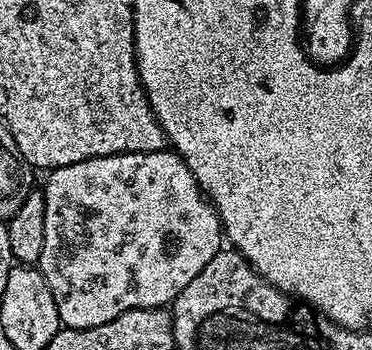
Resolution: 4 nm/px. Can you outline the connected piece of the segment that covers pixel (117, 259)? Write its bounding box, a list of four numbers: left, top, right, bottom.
[36,149,223,329]

